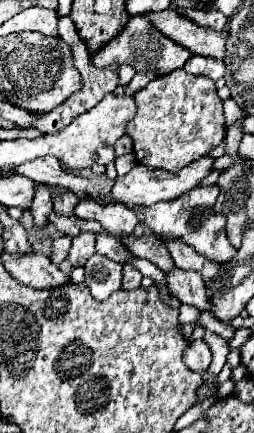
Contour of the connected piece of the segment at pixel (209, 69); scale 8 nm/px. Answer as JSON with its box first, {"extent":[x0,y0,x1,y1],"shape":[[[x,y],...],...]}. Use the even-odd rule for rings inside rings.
{"extent":[184,55,226,81],"shape":[[[192,55],[192,59],[188,59],[188,63],[184,65],[184,69],[192,75],[212,75],[212,81],[218,81],[224,71],[226,65],[218,59],[210,59],[210,57],[200,57],[200,55]]]}

